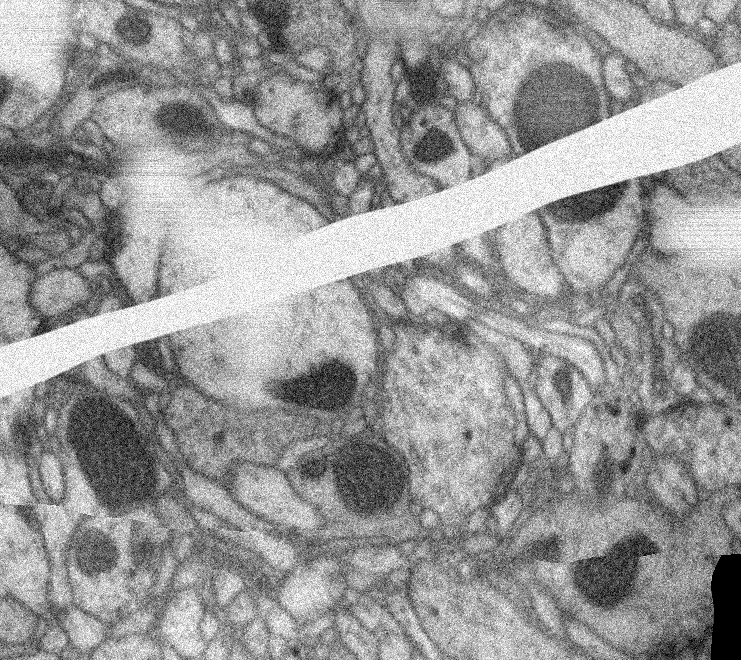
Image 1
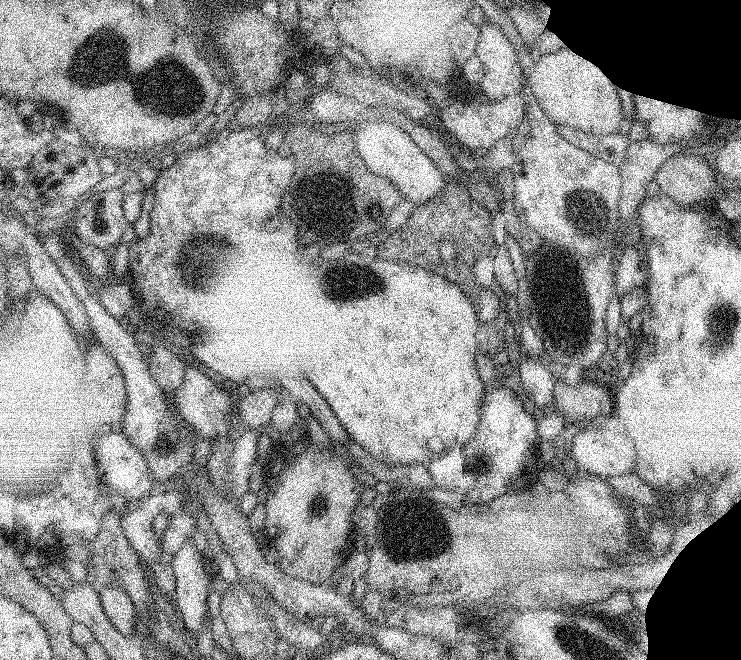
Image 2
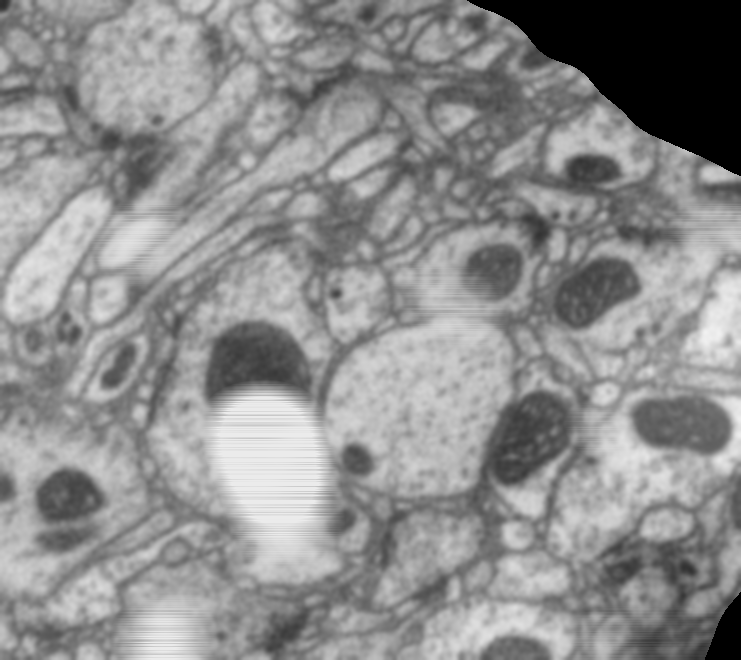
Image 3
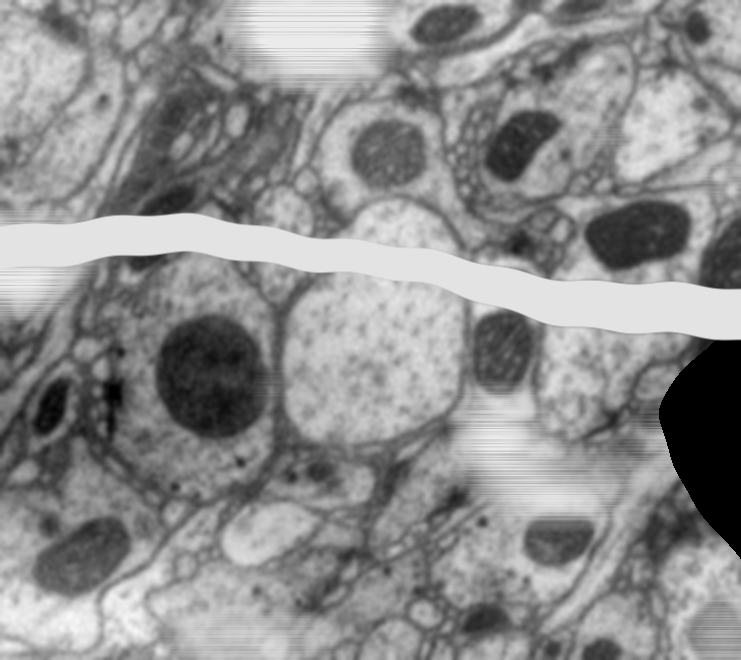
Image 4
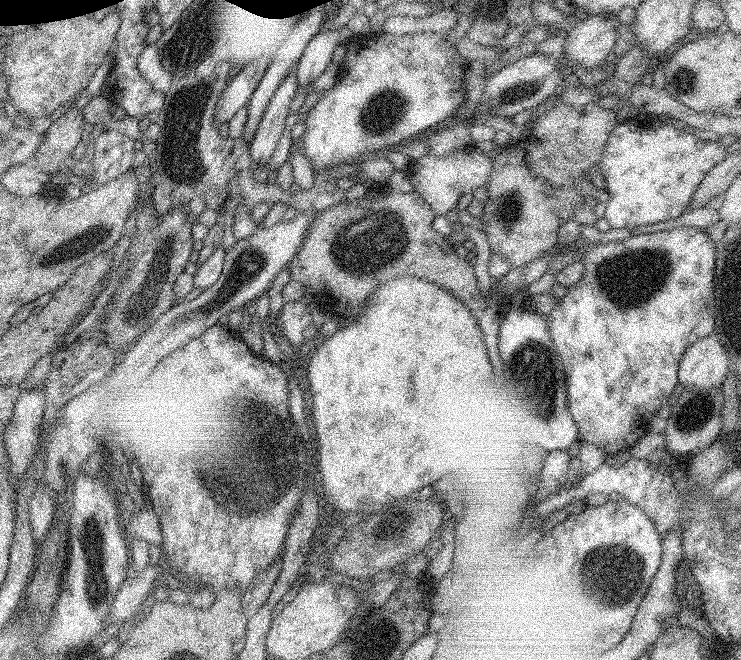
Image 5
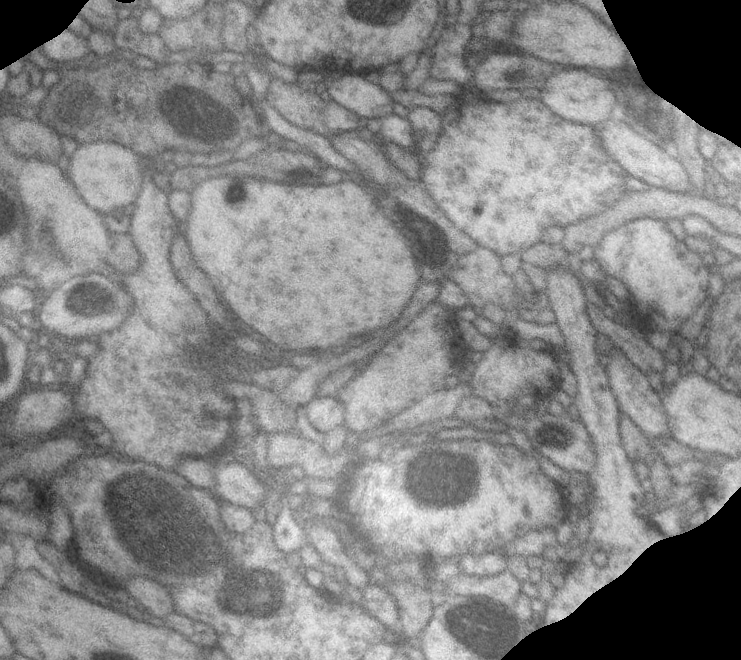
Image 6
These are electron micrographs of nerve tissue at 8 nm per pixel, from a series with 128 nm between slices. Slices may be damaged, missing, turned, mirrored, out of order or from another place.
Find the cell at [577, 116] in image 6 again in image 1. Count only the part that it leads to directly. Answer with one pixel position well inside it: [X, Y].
[58, 292]

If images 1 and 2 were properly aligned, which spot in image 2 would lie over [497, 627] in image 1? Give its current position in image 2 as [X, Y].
[208, 33]

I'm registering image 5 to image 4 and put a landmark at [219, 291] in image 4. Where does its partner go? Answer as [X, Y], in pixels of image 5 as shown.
[236, 368]

